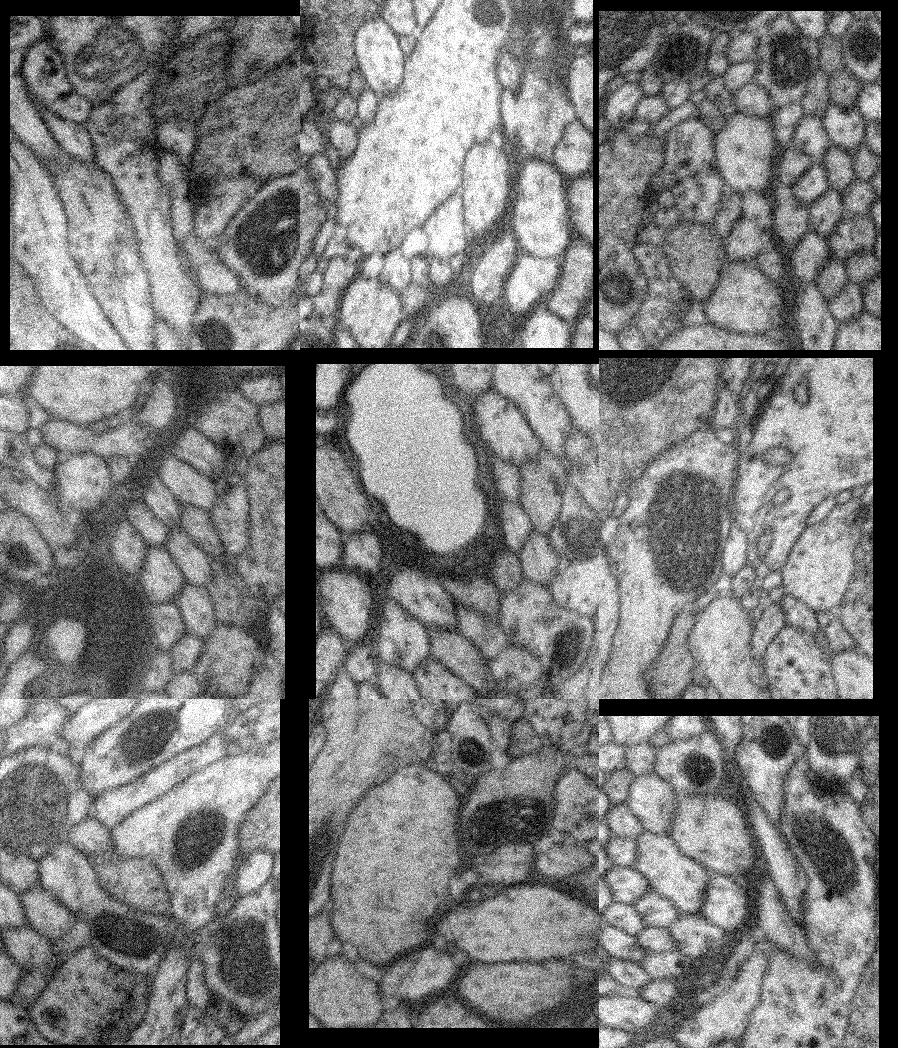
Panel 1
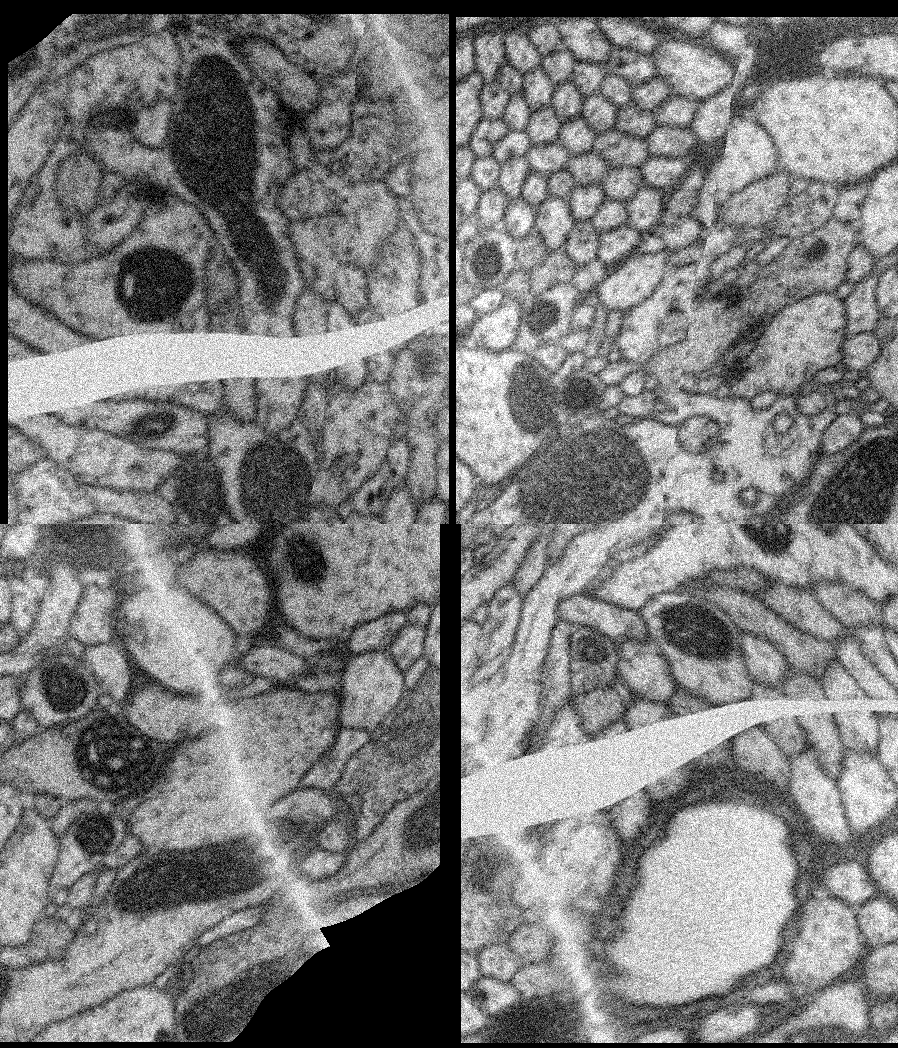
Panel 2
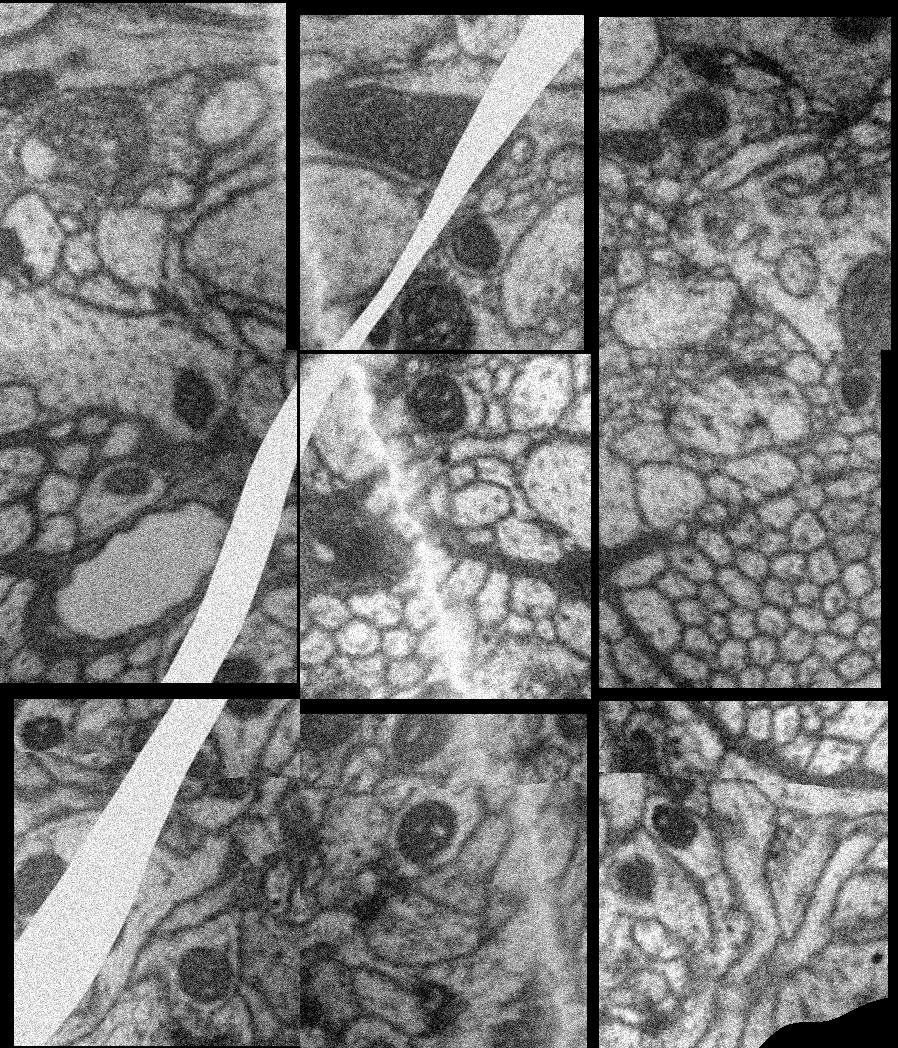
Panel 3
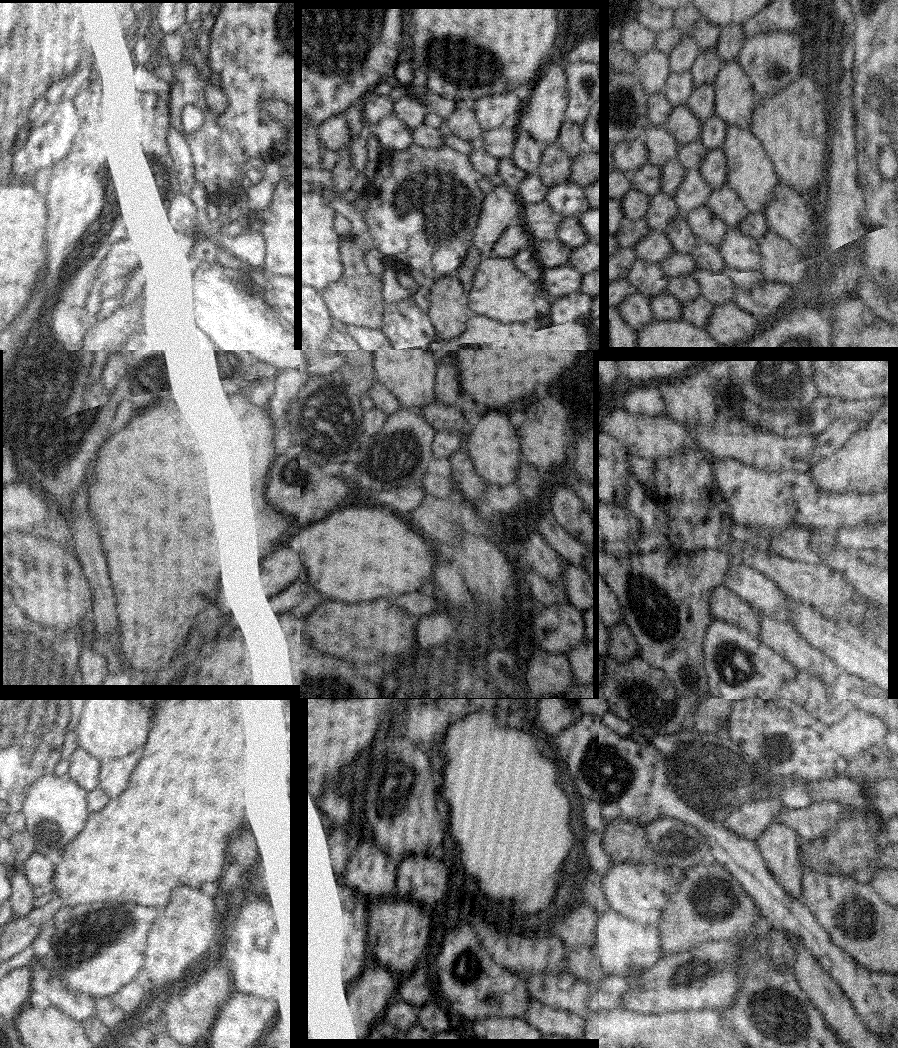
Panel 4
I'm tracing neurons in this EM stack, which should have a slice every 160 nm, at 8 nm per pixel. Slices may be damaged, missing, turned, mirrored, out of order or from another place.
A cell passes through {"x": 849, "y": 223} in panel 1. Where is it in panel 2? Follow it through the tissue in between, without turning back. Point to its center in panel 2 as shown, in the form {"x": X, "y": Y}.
{"x": 618, "y": 149}

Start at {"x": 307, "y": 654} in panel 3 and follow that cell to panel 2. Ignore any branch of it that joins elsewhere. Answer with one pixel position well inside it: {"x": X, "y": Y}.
{"x": 528, "y": 945}

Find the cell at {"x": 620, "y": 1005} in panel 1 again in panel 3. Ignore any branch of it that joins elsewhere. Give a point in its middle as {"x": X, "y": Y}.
{"x": 728, "y": 713}

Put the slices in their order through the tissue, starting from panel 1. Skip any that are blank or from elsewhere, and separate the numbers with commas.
1, 2, 3, 4

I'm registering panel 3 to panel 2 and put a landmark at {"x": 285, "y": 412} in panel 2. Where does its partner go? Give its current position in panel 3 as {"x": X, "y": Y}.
{"x": 542, "y": 757}

